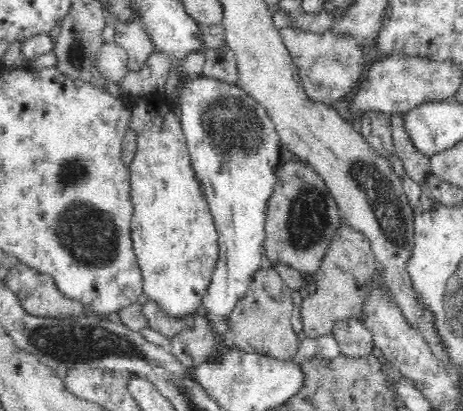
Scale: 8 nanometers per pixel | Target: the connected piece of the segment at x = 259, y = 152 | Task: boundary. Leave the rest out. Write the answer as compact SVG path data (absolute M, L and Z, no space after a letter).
M203 75L188 80L178 92L181 124L191 156L191 165L200 181L209 211L214 219L218 233L218 260L202 298L200 314L206 317L208 325L215 335L214 355L223 357L236 350L228 339L230 335L230 313L236 303L246 294L255 272L264 267L265 260L265 222L267 206L277 184L277 170L287 157L281 144L274 122L258 101L250 97L237 86L229 86L218 80L211 80Z

